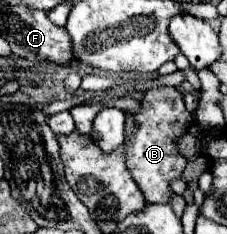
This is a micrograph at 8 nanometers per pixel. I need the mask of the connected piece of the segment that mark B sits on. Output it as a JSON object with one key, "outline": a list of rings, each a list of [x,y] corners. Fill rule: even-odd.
{"outline":[[[159,86],[145,92],[141,100],[141,114],[133,116],[137,130],[133,136],[127,136],[127,168],[133,174],[133,180],[143,188],[147,202],[167,204],[173,196],[171,182],[181,176],[187,160],[179,154],[175,140],[187,132],[187,126],[193,122],[193,116],[183,106],[183,96],[171,86]]]}

